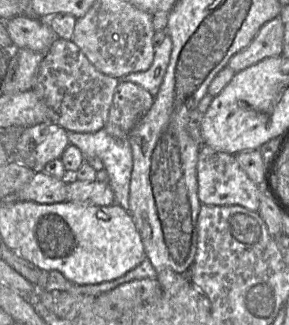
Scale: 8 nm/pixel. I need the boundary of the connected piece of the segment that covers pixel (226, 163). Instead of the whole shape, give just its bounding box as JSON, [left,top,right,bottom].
[197,146,260,212]

